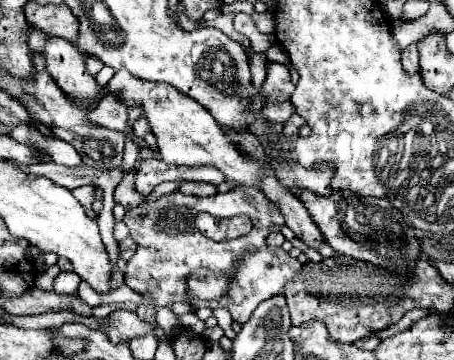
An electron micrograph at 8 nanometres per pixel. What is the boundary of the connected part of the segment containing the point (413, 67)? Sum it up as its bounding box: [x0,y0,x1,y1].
[402,45,420,73]

